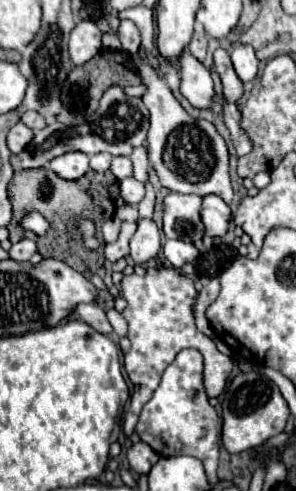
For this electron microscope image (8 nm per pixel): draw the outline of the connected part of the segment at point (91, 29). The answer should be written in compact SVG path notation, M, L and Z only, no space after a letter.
M81 20L69 36L69 56L73 64L89 62L101 50L101 30L91 20Z

